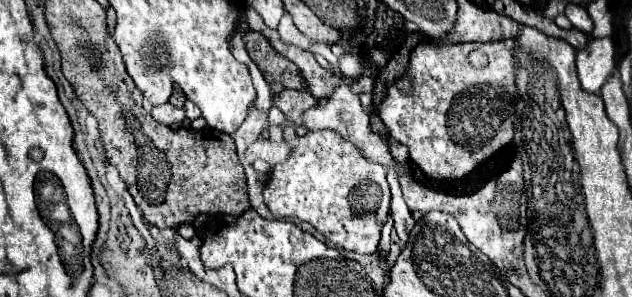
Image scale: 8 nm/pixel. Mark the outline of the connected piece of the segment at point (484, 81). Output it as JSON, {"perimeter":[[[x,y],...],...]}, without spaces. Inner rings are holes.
{"perimeter":[[[494,41],[494,43],[428,43],[418,45],[410,55],[410,73],[414,79],[414,93],[404,95],[394,85],[388,89],[386,99],[380,103],[380,119],[384,121],[388,133],[398,143],[410,149],[410,159],[422,169],[424,175],[432,179],[460,179],[468,175],[476,165],[488,161],[500,149],[504,149],[512,137],[512,115],[516,101],[514,87],[514,41]],[[472,49],[482,49],[488,55],[488,65],[476,69],[468,63],[468,53]]]}

